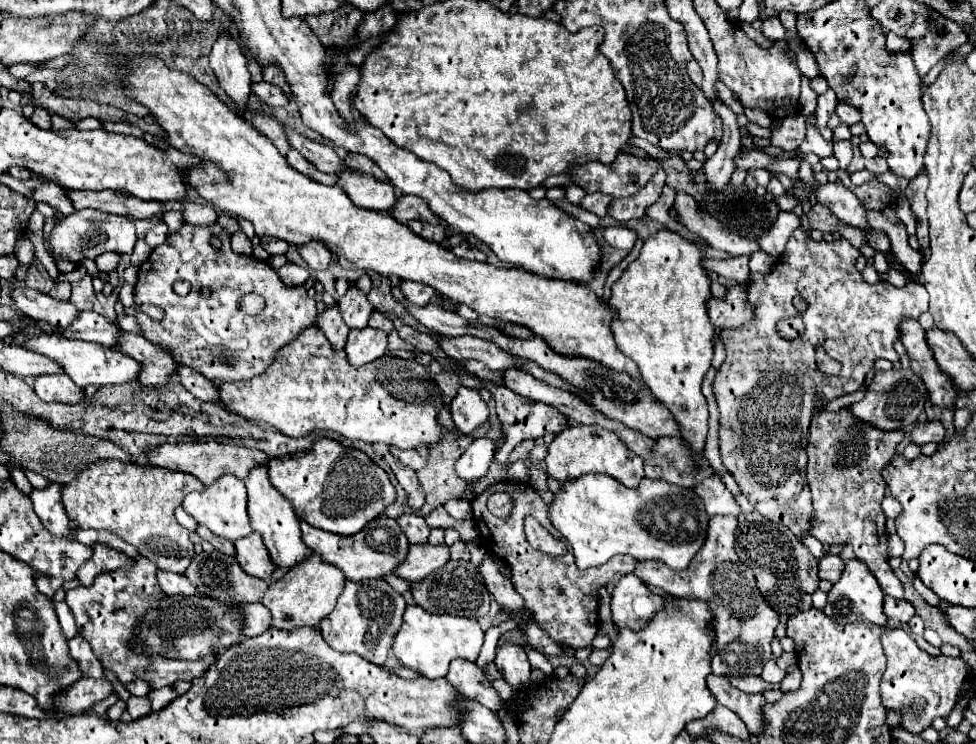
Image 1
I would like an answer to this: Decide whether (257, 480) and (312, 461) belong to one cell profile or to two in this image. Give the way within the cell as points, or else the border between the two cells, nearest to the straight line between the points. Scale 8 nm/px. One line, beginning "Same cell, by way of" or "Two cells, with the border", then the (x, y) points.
Two cells, with the border (266, 465), (268, 470), (268, 477), (271, 481), (271, 484), (293, 505), (293, 510), (295, 511), (297, 518), (299, 518), (301, 522)

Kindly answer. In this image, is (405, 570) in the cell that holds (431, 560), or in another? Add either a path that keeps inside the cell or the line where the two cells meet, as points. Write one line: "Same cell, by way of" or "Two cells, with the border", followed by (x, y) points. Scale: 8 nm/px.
Same cell, by way of (418, 562)

